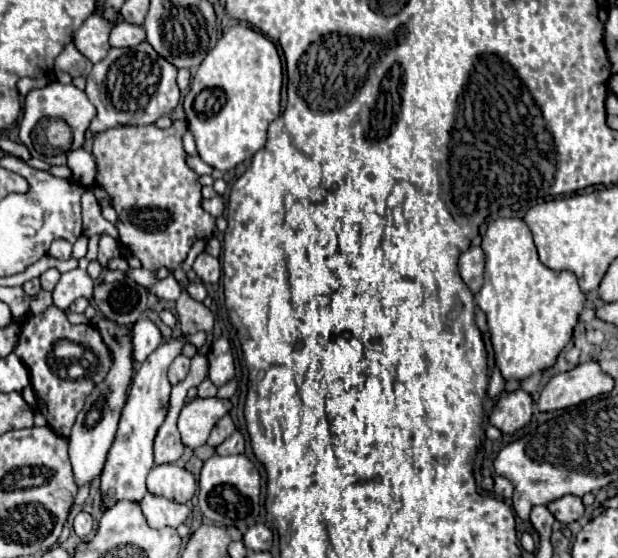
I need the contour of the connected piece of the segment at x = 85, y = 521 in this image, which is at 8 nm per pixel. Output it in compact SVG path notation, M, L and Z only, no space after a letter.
M78 512L76 518L74 518L74 532L80 536L80 538L86 538L88 534L92 534L94 530L94 520L88 512Z

